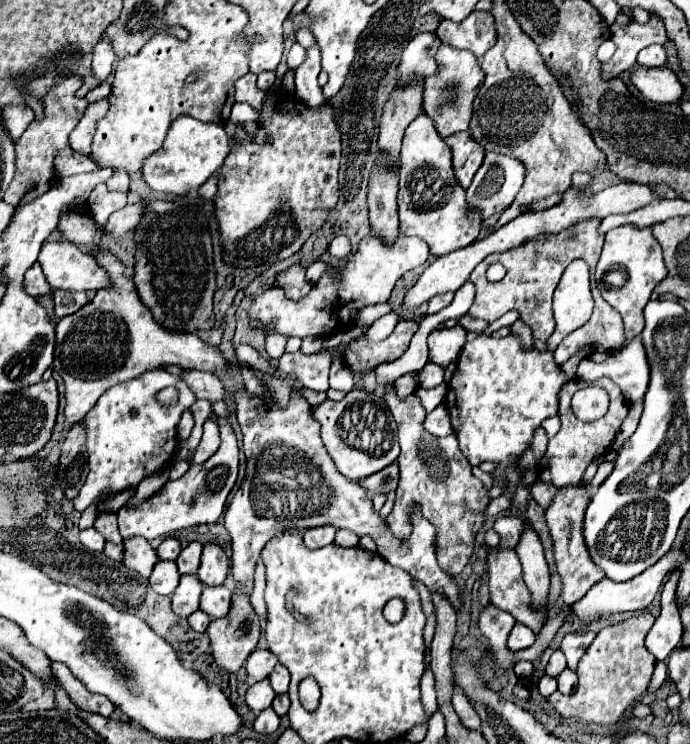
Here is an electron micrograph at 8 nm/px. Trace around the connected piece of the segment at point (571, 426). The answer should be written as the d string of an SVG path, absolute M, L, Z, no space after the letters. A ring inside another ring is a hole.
M573 378L571 382L565 384L565 388L561 390L561 396L559 396L559 418L561 418L561 430L549 440L549 446L547 446L547 452L545 456L540 460L541 472L539 472L539 478L543 482L551 482L553 486L567 486L567 484L579 484L579 480L583 478L583 472L585 468L589 466L589 462L597 456L597 454L605 454L611 444L613 444L613 438L621 426L621 422L625 420L629 412L629 406L625 402L625 398L621 396L621 390L617 388L617 384L613 384L609 378L601 378L597 382L585 382L581 378ZM585 386L601 386L607 390L609 398L611 398L611 404L609 404L609 412L595 420L595 422L583 422L579 420L573 412L571 412L571 398L577 390L585 388Z

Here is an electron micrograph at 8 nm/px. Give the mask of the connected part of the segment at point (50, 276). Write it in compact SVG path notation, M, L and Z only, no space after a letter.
M63 238L45 240L37 262L41 264L43 274L53 290L57 290L57 288L61 288L61 290L101 290L101 288L111 286L109 274L95 262L95 258L81 252L73 242L63 240Z

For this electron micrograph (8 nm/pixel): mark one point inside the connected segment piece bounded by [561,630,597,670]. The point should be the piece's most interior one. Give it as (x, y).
(574, 645)

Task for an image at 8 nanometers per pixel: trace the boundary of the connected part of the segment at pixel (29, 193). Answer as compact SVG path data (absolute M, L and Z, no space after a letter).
M77 74L63 76L61 80L57 80L57 84L53 84L47 96L41 98L45 116L41 120L35 118L25 130L25 134L15 142L15 178L3 196L7 204L13 204L15 208L19 208L21 204L35 200L37 196L49 190L49 180L55 180L55 172L53 172L55 152L59 148L69 146L69 132L77 126L77 122L81 120L87 108L85 98L75 98L75 92L81 88L81 84L83 84L83 78Z

